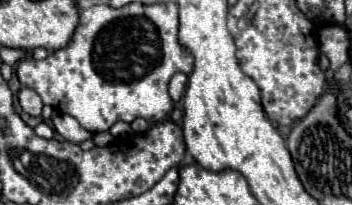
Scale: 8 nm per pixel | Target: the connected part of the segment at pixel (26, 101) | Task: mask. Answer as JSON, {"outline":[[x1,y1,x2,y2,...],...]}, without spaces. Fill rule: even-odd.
{"outline":[[22,87,22,89,20,89,18,101,20,101,22,111,26,111,28,115,34,115,34,117,40,115,42,105,44,105,42,99,40,99,40,95,36,95,36,91,32,91,30,87]]}

